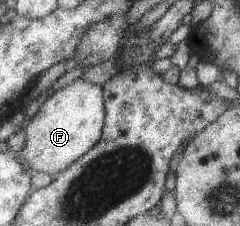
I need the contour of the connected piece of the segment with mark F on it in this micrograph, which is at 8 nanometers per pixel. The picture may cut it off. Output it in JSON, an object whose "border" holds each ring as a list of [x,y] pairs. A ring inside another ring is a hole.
{"border":[[[75,79],[58,89],[41,105],[25,128],[25,144],[21,153],[28,166],[37,173],[47,173],[55,179],[86,155],[102,139],[106,125],[106,99],[103,87]]]}

